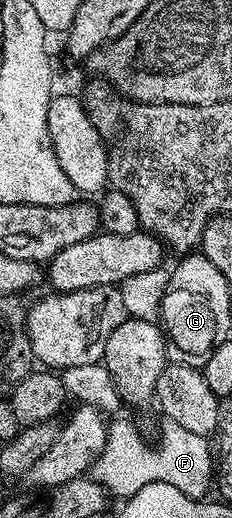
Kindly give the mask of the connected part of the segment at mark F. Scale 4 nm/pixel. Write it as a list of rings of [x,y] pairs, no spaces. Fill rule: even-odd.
[[[123,418],[118,419],[117,422],[121,425],[119,436],[115,434],[115,438],[109,438],[111,444],[106,444],[98,459],[93,461],[89,469],[90,477],[99,484],[105,480],[103,487],[108,493],[113,496],[115,494],[124,500],[137,493],[139,486],[145,484],[147,480],[167,478],[169,482],[177,484],[182,493],[195,500],[204,499],[208,495],[207,487],[210,489],[213,484],[213,456],[211,460],[211,454],[207,450],[206,444],[208,441],[204,437],[169,422],[165,424],[166,427],[163,430],[161,450],[160,446],[158,448],[150,445],[149,456],[147,456],[147,450],[143,448],[147,440],[139,442],[144,435],[135,436],[140,429],[129,432],[127,428],[123,430]],[[117,446],[127,446],[127,448],[117,448]]]

